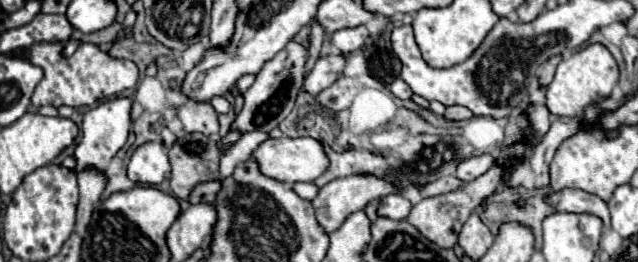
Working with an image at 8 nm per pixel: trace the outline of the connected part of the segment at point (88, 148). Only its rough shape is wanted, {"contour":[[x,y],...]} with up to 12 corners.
{"contour":[[128,98],[84,114],[76,168],[106,172],[130,134]]}

